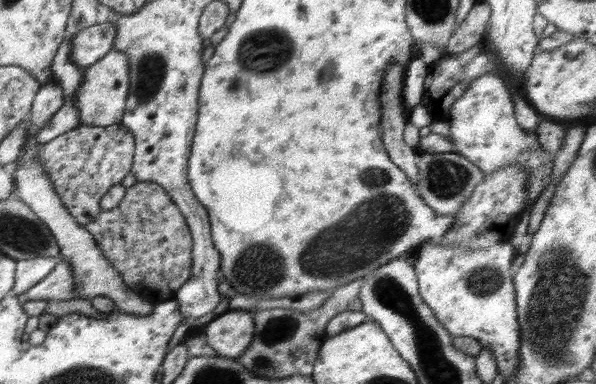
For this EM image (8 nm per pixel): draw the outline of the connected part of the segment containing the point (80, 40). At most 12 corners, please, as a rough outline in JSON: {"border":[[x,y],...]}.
{"border":[[112,23],[70,39],[73,62],[87,68],[113,50]]}

